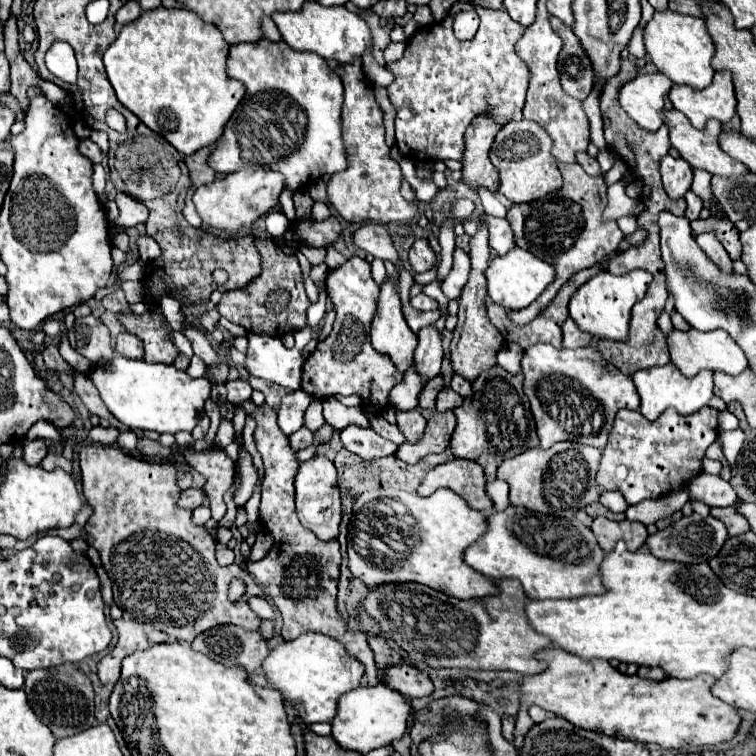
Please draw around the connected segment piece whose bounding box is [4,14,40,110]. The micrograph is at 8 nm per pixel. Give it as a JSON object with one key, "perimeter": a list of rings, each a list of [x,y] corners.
{"perimeter":[[[10,14],[8,20],[4,22],[4,36],[6,36],[6,58],[10,62],[10,72],[12,72],[10,92],[16,96],[22,110],[26,110],[30,104],[26,98],[26,90],[30,86],[40,86],[40,76],[36,70],[30,68],[30,64],[20,54],[20,46],[18,46],[20,34],[18,34],[18,24],[16,24],[16,14]]]}

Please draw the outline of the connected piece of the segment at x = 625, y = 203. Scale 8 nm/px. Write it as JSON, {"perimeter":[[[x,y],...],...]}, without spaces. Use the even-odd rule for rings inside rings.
{"perimeter":[[[618,180],[612,186],[608,186],[608,206],[604,210],[606,220],[616,220],[620,216],[636,214],[638,210],[642,210],[642,202],[628,198],[624,188],[626,188],[624,180]]]}

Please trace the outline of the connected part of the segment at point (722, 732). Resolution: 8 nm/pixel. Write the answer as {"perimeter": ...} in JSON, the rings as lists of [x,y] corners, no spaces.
{"perimeter":[[[554,646],[536,652],[534,658],[544,660],[548,668],[540,674],[524,676],[518,684],[520,712],[516,716],[513,741],[517,752],[522,748],[528,728],[534,725],[528,716],[528,708],[532,704],[564,716],[576,726],[590,728],[606,736],[630,738],[666,748],[718,744],[730,740],[740,724],[736,710],[710,694],[710,686],[716,680],[708,674],[700,674],[690,680],[666,678],[666,682],[646,682],[640,676],[620,674],[608,662],[582,662]]]}

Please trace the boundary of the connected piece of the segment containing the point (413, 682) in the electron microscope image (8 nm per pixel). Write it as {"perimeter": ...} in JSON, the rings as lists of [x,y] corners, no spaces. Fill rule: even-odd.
{"perimeter":[[[400,662],[398,666],[386,670],[384,680],[386,686],[398,690],[406,698],[424,698],[432,694],[432,682],[428,680],[428,676],[408,666],[406,662]]]}

